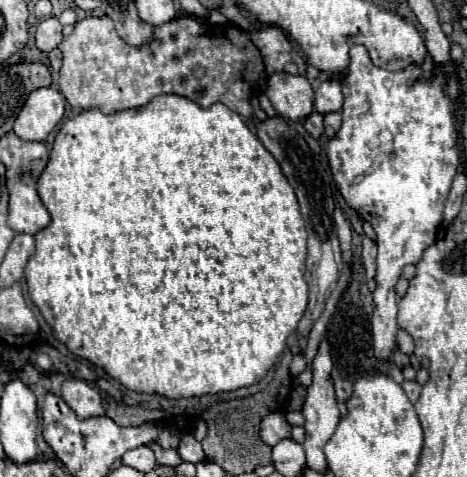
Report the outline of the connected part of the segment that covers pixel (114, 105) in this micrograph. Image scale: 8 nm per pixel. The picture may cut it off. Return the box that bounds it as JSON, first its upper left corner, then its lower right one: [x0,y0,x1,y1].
[58,17,306,119]

